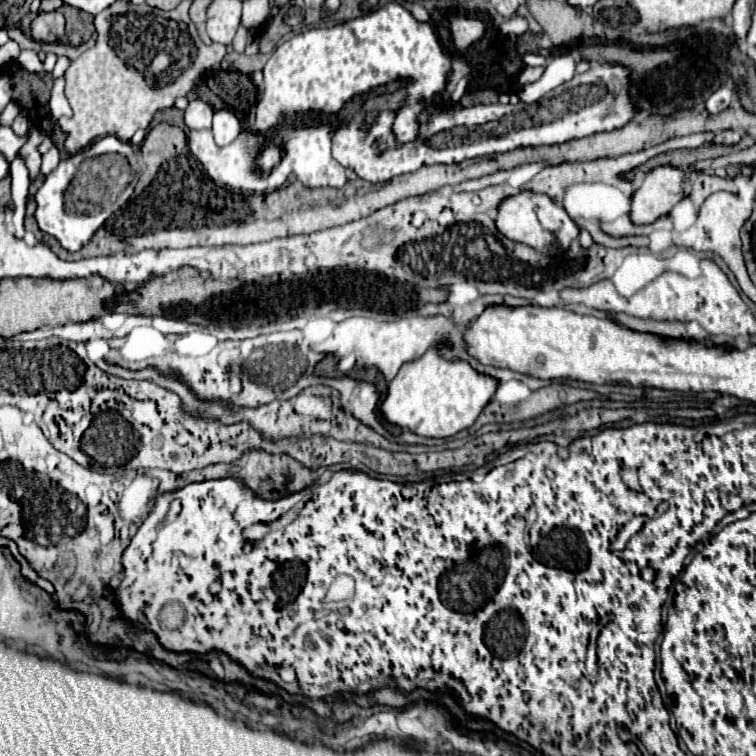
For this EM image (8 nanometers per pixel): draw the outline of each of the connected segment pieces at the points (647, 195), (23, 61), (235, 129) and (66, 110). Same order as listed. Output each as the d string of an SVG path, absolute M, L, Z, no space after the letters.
M658 167L646 173L642 185L632 195L630 221L634 225L650 225L670 213L670 209L684 197L682 183L694 171L682 173L676 167Z
M22 51L22 53L18 55L18 63L20 63L20 65L26 69L26 71L30 71L30 73L44 71L42 61L38 59L38 55L36 55L34 51Z
M222 109L222 111L214 113L212 133L214 133L214 139L218 145L232 143L240 131L242 131L242 123L236 119L236 115L232 111Z
M56 79L54 81L54 89L52 89L52 95L50 95L50 101L48 101L48 107L50 107L50 113L54 119L66 115L70 117L72 115L72 109L70 109L70 103L64 95L64 79Z

